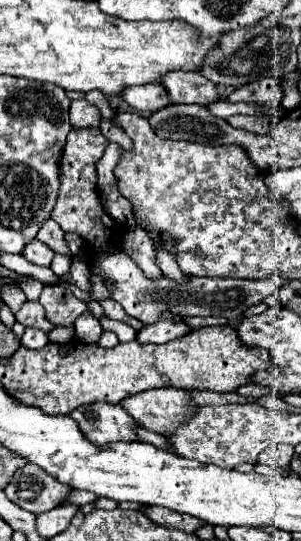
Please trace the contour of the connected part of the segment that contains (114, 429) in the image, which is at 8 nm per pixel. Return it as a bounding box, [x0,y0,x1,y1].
[70,404,138,446]

